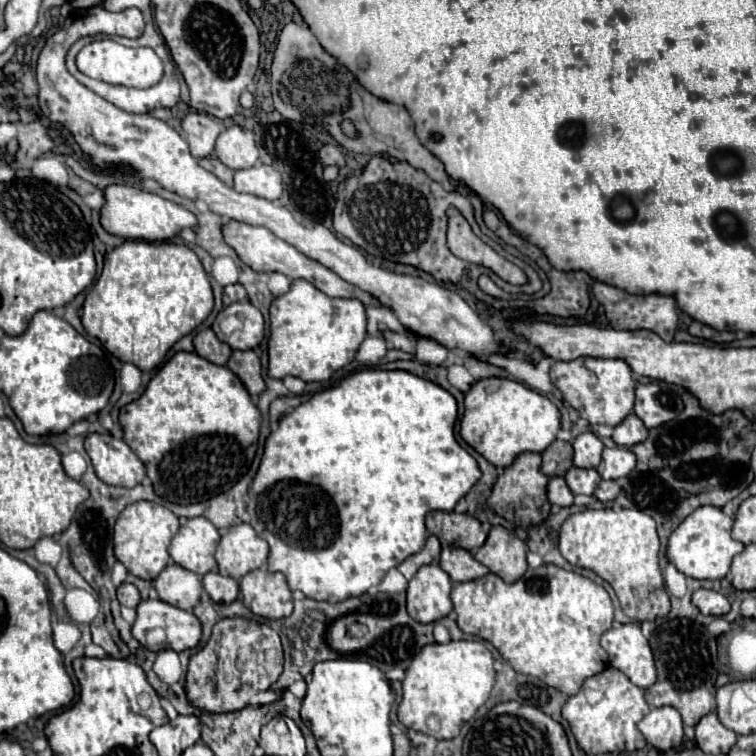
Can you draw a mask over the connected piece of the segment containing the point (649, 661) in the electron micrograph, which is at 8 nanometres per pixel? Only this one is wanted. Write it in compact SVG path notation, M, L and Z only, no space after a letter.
M631 622L611 628L601 636L601 646L609 654L611 666L627 674L635 686L649 688L657 680L653 652L639 624Z

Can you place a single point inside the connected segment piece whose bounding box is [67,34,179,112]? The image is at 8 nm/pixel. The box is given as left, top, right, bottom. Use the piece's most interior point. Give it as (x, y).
(165, 94)

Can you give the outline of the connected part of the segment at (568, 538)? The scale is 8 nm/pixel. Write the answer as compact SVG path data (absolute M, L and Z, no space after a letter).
M603 508L583 510L569 516L559 532L561 556L579 568L589 568L607 580L623 612L635 620L655 620L669 614L669 594L665 592L661 568L659 568L659 536L655 520L641 510L627 508Z

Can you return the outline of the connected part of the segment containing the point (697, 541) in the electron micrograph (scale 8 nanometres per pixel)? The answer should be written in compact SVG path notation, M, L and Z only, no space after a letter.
M701 506L699 510L691 512L669 536L667 556L677 566L677 570L683 572L685 576L697 580L725 578L731 568L733 556L745 548L741 542L735 542L731 538L731 528L733 528L733 518L727 516L721 508Z

